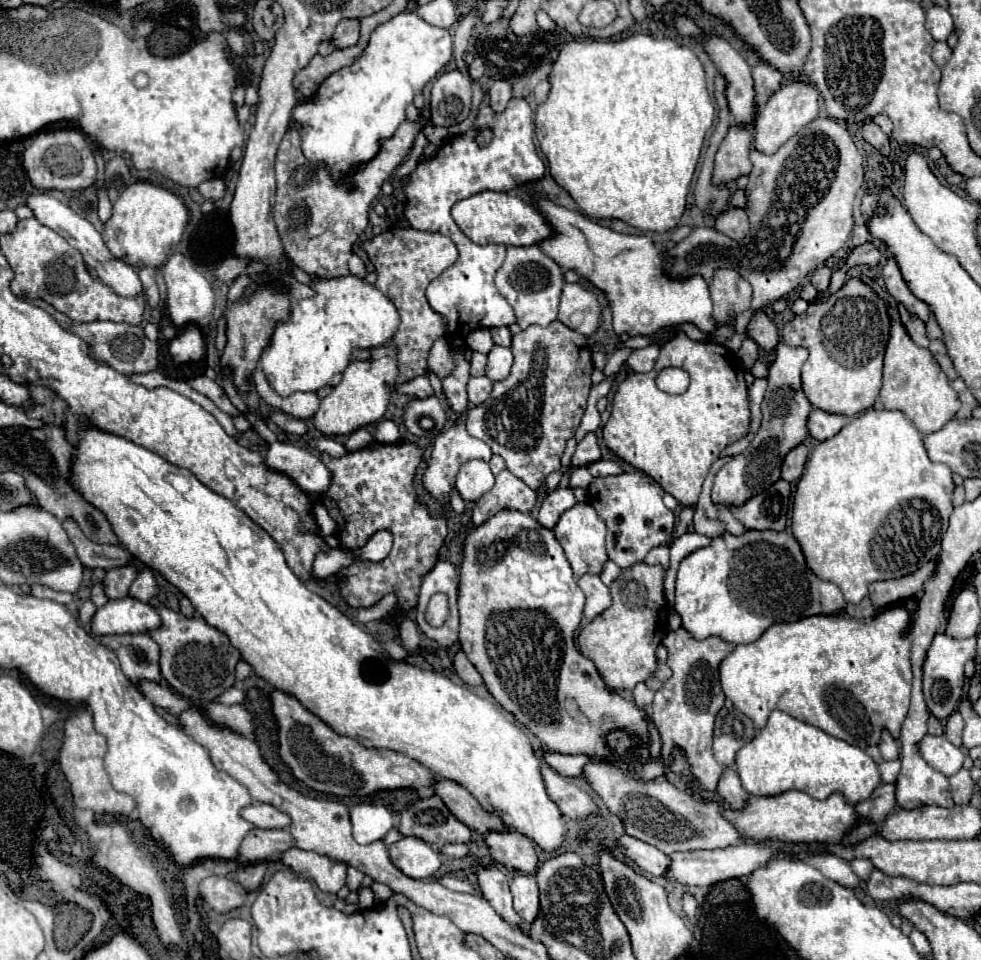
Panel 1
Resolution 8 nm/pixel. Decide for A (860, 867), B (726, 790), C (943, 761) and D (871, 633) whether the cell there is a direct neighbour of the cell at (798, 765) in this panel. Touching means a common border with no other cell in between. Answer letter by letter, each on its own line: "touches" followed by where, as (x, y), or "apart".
A: apart
B: touches (740, 781)
C: apart
D: touches (810, 725)

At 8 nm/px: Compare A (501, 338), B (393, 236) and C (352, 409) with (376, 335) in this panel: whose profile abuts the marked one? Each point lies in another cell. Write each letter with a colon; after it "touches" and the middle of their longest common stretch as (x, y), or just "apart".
A: apart
B: touches (394, 307)
C: touches (380, 345)

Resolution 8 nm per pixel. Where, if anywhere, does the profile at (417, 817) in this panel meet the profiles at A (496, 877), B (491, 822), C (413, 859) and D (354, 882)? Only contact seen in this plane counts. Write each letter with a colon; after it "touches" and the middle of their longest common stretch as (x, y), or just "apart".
A: apart
B: touches (452, 813)
C: touches (421, 839)
D: apart

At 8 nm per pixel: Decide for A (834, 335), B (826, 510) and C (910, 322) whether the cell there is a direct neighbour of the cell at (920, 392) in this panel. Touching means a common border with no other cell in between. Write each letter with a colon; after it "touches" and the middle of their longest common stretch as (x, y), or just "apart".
A: touches (884, 352)
B: touches (906, 417)
C: touches (906, 331)

